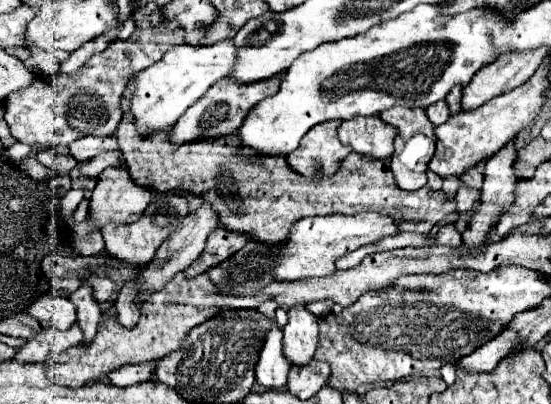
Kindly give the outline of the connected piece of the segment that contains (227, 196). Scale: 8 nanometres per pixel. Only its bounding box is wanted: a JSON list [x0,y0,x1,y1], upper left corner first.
[116,78,456,244]

